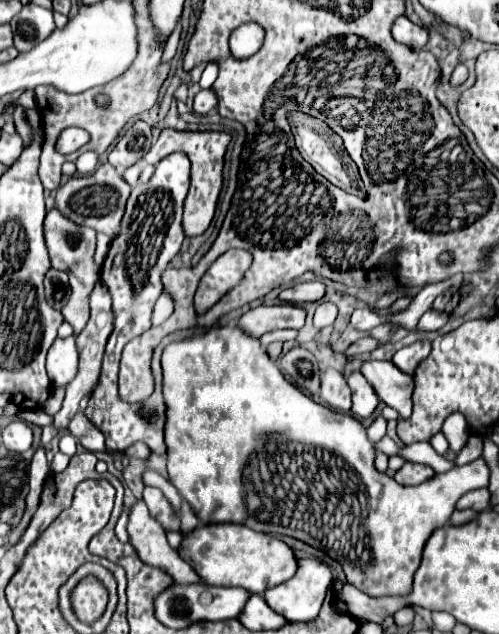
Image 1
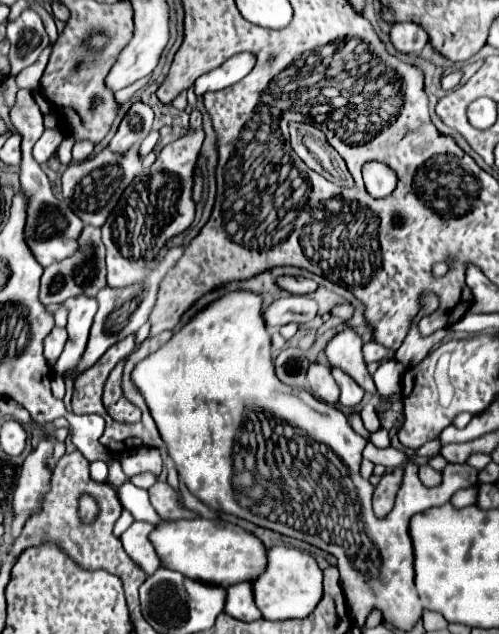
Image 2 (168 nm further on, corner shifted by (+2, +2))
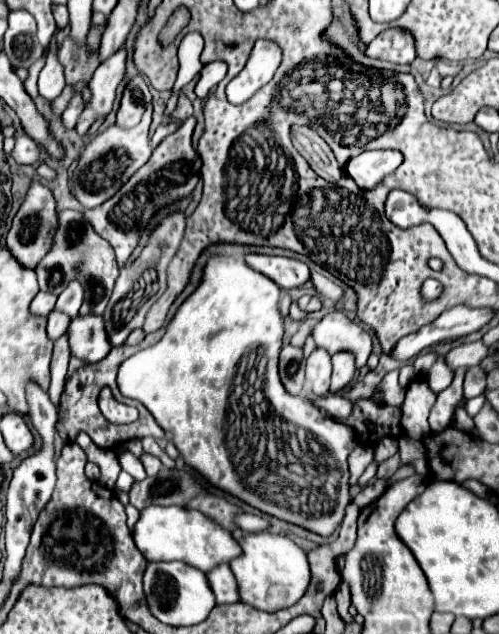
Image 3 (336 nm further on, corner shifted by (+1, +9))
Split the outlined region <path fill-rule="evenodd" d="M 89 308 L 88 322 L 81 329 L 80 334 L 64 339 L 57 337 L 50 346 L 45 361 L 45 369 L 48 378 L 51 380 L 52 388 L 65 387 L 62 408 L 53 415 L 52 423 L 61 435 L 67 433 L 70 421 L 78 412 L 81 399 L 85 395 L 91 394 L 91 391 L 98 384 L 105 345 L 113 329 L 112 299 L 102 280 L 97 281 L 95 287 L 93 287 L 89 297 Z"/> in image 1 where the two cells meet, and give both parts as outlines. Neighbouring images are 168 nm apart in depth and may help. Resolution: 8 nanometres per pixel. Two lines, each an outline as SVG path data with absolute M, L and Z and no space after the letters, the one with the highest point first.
M102 280L97 281L95 287L93 287L93 291L89 297L89 308L90 315L88 322L86 322L86 326L81 329L80 334L75 336L79 353L76 377L65 388L65 398L62 402L62 408L53 415L52 425L60 431L61 435L67 433L70 421L72 421L72 418L74 418L78 412L81 399L85 395L91 394L91 391L98 384L105 345L113 329L112 299L108 288L102 283Z
M75 336L57 337L47 353L45 369L52 388L67 387L77 374L79 353Z

